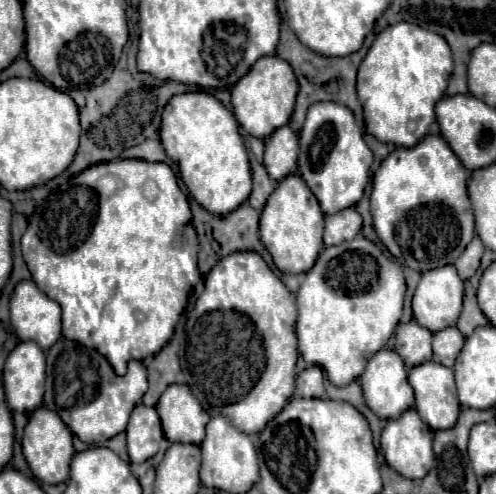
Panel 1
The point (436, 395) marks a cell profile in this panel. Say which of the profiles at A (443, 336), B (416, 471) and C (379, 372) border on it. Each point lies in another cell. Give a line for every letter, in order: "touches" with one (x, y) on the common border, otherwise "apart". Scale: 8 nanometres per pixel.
A: touches (442, 365)
B: touches (423, 420)
C: touches (411, 387)

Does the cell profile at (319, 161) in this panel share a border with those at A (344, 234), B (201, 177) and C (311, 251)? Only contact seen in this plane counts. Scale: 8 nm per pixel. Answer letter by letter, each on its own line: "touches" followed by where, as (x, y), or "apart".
A: touches (339, 210)
B: apart
C: touches (311, 192)

